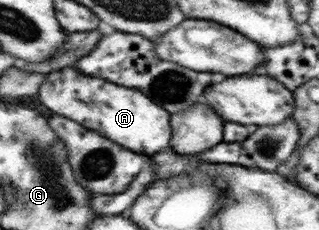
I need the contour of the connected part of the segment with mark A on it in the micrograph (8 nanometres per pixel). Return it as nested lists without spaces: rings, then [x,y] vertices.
[[[63,68],[51,72],[43,90],[39,90],[39,100],[65,118],[83,122],[82,126],[91,131],[98,131],[112,142],[128,150],[141,152],[141,155],[155,155],[161,150],[171,150],[172,127],[167,110],[153,104],[137,89],[127,88],[111,81],[87,76],[75,68]]]

